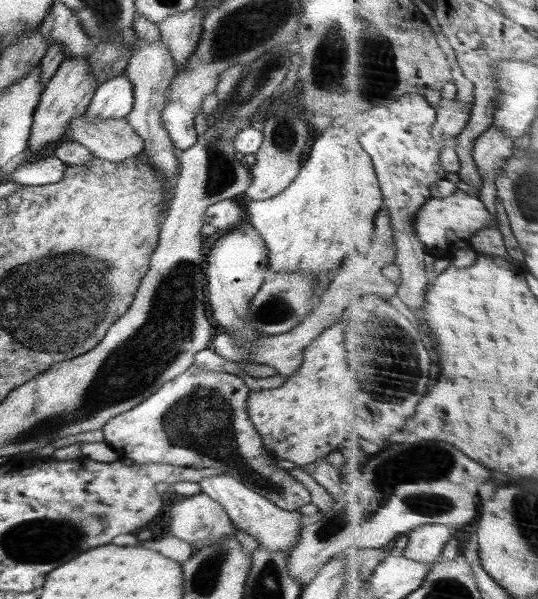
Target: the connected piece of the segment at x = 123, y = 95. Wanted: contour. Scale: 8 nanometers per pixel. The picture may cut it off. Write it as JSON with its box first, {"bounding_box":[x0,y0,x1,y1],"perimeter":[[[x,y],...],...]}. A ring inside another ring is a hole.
{"bounding_box":[85,75,133,118],"perimeter":[[[123,75],[100,83],[85,114],[92,118],[125,118],[133,107],[133,87]]]}

